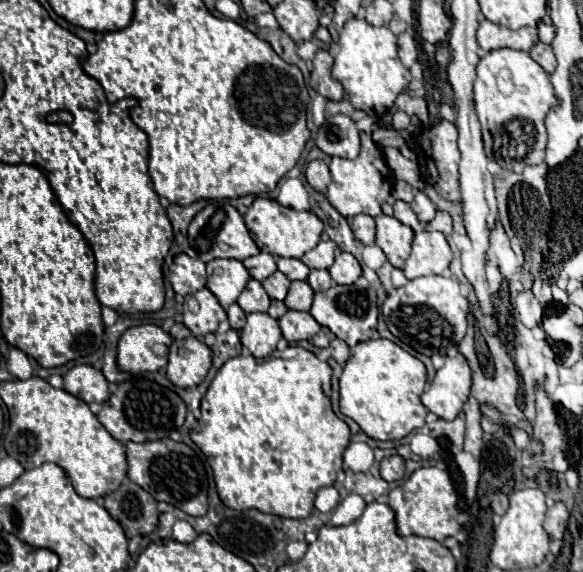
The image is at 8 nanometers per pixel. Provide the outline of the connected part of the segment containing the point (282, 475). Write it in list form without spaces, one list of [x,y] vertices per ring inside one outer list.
[[[287,346],[267,360],[235,356],[223,364],[201,402],[201,418],[191,430],[191,440],[207,456],[225,506],[233,510],[257,508],[283,518],[311,514],[317,490],[335,482],[349,444],[349,426],[335,416],[329,394],[323,390],[323,380],[329,378],[331,366],[301,346]]]

